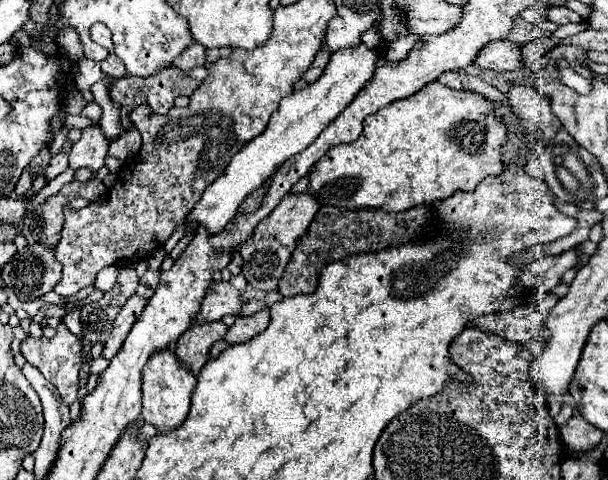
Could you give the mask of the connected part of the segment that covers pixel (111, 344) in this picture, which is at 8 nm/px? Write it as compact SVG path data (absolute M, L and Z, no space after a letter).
M131 295L127 299L127 303L123 305L123 309L119 311L115 323L113 323L113 329L111 329L111 335L103 347L103 357L105 359L113 359L115 353L119 351L119 347L123 345L123 339L127 337L129 329L133 327L133 323L137 321L137 317L141 315L143 307L147 305L147 299L145 297L139 297L139 295Z

